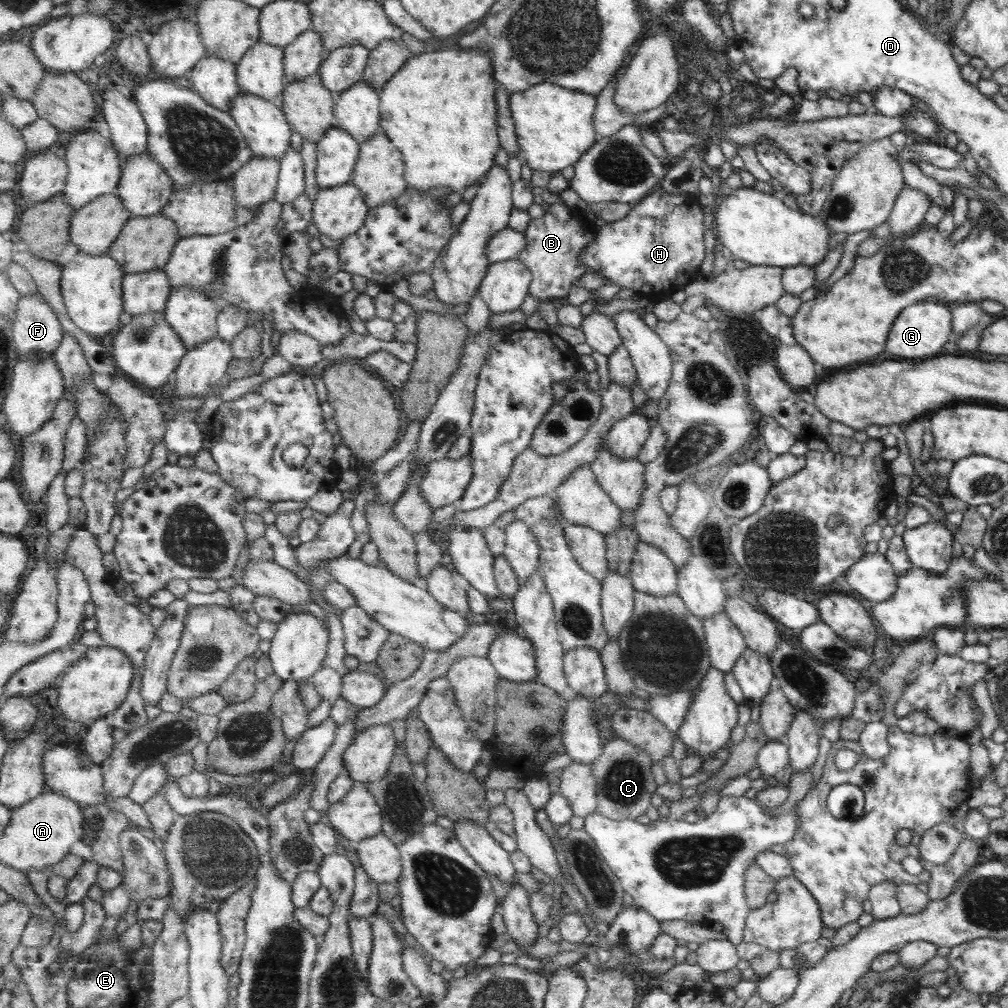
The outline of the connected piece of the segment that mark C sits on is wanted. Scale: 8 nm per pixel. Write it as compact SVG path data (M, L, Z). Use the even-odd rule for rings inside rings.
M618 737L604 745L603 754L592 764L592 769L598 778L598 812L607 818L637 820L641 814L647 815L651 806L651 798L657 790L657 782L651 770L653 762L646 750Z

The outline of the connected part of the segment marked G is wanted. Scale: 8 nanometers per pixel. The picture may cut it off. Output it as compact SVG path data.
M919 302L906 306L899 312L895 322L891 324L885 350L893 356L901 358L923 358L923 356L935 356L941 352L943 344L947 342L947 336L951 334L951 315L946 307L933 302Z

